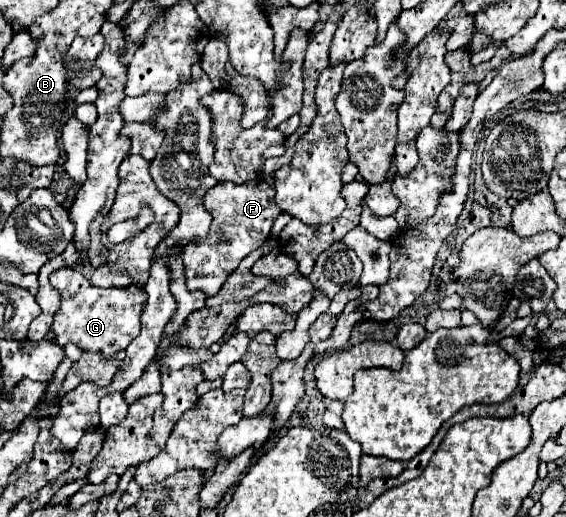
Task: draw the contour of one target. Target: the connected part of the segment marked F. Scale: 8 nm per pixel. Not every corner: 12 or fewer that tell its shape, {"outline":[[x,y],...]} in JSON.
{"outline":[[263,179],[205,195],[205,239],[183,249],[189,289],[217,295],[279,217]]}

